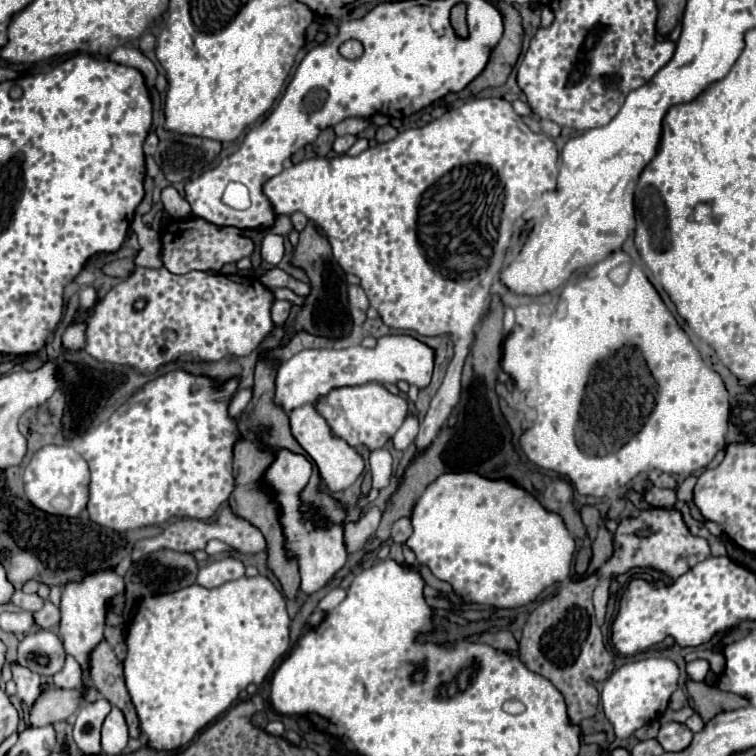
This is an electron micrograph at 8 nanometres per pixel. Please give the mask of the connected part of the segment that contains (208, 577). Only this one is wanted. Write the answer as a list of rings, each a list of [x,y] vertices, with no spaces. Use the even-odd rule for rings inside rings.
[[[229,556],[229,558],[223,558],[223,560],[215,560],[215,562],[209,562],[207,566],[203,566],[199,570],[199,576],[197,576],[197,584],[203,586],[203,588],[217,588],[229,580],[237,580],[245,574],[245,566],[241,560]]]

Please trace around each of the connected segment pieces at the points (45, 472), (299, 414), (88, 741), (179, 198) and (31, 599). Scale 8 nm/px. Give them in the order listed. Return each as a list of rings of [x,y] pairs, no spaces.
[[[43,446],[31,458],[25,468],[25,496],[37,508],[45,512],[53,512],[57,516],[79,516],[79,512],[87,504],[87,484],[89,484],[89,468],[83,456],[71,446]]]
[[[311,404],[299,406],[289,412],[289,426],[291,426],[293,438],[305,450],[305,454],[317,464],[321,482],[327,486],[327,490],[331,494],[347,490],[359,478],[359,474],[363,472],[363,458],[345,440],[335,438],[329,432],[329,426],[325,424],[325,420],[321,416],[317,416],[317,410]]]
[[[97,698],[95,702],[83,702],[79,714],[73,724],[73,740],[85,754],[99,754],[99,732],[105,716],[111,712],[111,704],[105,698]]]
[[[165,188],[161,192],[161,200],[163,200],[163,208],[171,214],[173,220],[189,220],[193,218],[193,212],[191,212],[191,206],[185,198],[175,190],[175,188]]]
[[[15,590],[13,598],[11,598],[11,604],[21,608],[21,610],[27,610],[27,612],[37,612],[43,608],[43,598],[39,594],[25,594],[21,590]]]

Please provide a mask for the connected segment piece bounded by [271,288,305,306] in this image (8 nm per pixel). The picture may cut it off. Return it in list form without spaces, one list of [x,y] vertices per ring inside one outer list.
[[[276,288],[271,289],[273,296],[276,300],[288,300],[295,305],[302,306],[304,304],[304,298],[297,296],[292,290],[288,288]]]

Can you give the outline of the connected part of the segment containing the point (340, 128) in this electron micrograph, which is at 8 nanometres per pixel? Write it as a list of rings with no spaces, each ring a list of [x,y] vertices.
[[[345,118],[343,122],[335,124],[335,134],[345,136],[345,134],[361,134],[367,126],[371,124],[371,118]]]

